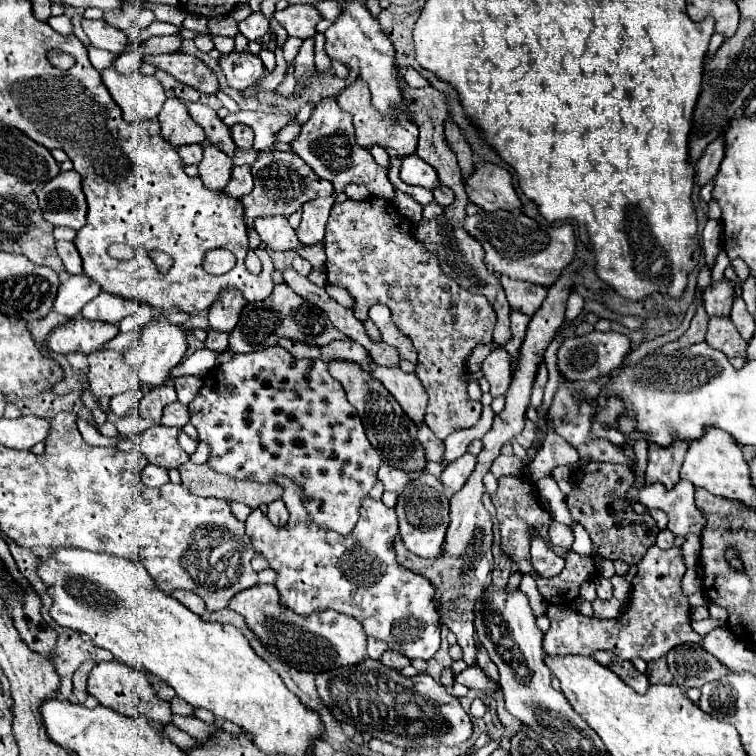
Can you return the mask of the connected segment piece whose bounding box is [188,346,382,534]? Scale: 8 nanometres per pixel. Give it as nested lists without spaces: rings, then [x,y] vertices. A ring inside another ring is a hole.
[[[282,346],[250,354],[234,354],[204,378],[204,386],[188,404],[188,412],[190,424],[198,430],[200,440],[212,450],[206,462],[208,468],[238,480],[260,484],[272,484],[280,474],[288,476],[304,490],[302,502],[320,528],[348,534],[356,526],[362,500],[378,480],[376,472],[382,458],[370,448],[358,412],[354,412],[354,406],[346,400],[342,384],[330,376],[326,362],[306,358],[296,360]]]

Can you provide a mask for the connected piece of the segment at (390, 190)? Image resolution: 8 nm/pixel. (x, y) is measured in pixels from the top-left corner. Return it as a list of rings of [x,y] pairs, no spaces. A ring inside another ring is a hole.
[[[324,98],[316,104],[310,120],[300,126],[300,134],[290,142],[292,152],[298,154],[320,178],[330,180],[336,188],[336,194],[344,192],[348,184],[362,184],[368,188],[370,196],[384,198],[386,202],[394,200],[394,186],[388,178],[388,170],[378,166],[372,154],[354,144],[354,128],[348,112],[342,112],[334,98]]]

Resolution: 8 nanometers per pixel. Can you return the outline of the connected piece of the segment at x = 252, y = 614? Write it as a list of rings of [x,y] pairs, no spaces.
[[[256,584],[254,588],[238,592],[230,598],[228,608],[238,612],[246,620],[248,628],[266,646],[266,650],[290,668],[318,674],[328,672],[336,666],[356,666],[368,658],[366,634],[358,620],[342,616],[334,610],[314,612],[308,616],[286,612],[286,608],[278,604],[278,590],[270,584]]]

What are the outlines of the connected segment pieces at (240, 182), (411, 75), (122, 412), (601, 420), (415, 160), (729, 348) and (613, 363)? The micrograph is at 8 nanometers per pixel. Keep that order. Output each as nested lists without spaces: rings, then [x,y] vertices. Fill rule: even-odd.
[[[236,166],[232,170],[232,178],[226,184],[224,192],[228,192],[234,198],[240,198],[240,196],[250,194],[252,188],[254,188],[254,182],[252,182],[252,174],[250,174],[250,166]]]
[[[410,66],[405,67],[405,81],[412,88],[422,88],[429,85],[429,82],[418,71]]]
[[[128,393],[116,395],[110,399],[110,409],[118,416],[125,416],[132,407],[132,398]]]
[[[611,397],[606,400],[606,403],[599,403],[601,408],[598,410],[596,420],[592,426],[592,438],[605,438],[610,440],[615,446],[623,446],[625,438],[623,434],[618,430],[618,419],[625,411],[623,401],[618,397]]]
[[[416,154],[404,156],[402,158],[402,166],[400,166],[400,178],[406,184],[416,184],[416,186],[424,186],[424,188],[436,188],[438,186],[438,176],[434,172],[434,168],[430,164],[426,164],[422,158],[418,158]]]
[[[710,318],[706,342],[712,348],[722,350],[734,368],[742,368],[746,364],[748,342],[740,336],[730,318]]]
[[[590,332],[586,336],[566,338],[558,350],[558,366],[562,376],[578,382],[594,382],[598,378],[610,376],[616,368],[624,364],[630,352],[630,338],[620,332]]]

